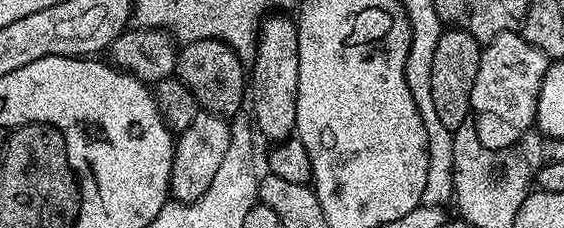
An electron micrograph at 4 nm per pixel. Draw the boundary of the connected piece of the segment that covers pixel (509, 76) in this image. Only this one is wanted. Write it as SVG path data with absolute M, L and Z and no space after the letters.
M518 32L496 36L483 49L476 84L472 84L470 109L476 119L478 134L486 145L493 148L509 147L513 138L520 137L529 126L535 125L538 93L547 65L546 54L525 42Z

